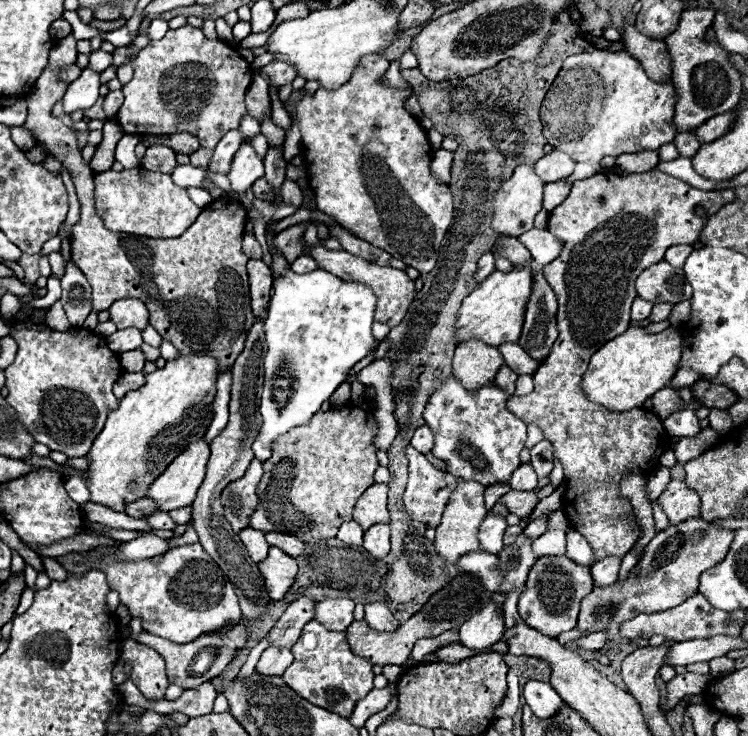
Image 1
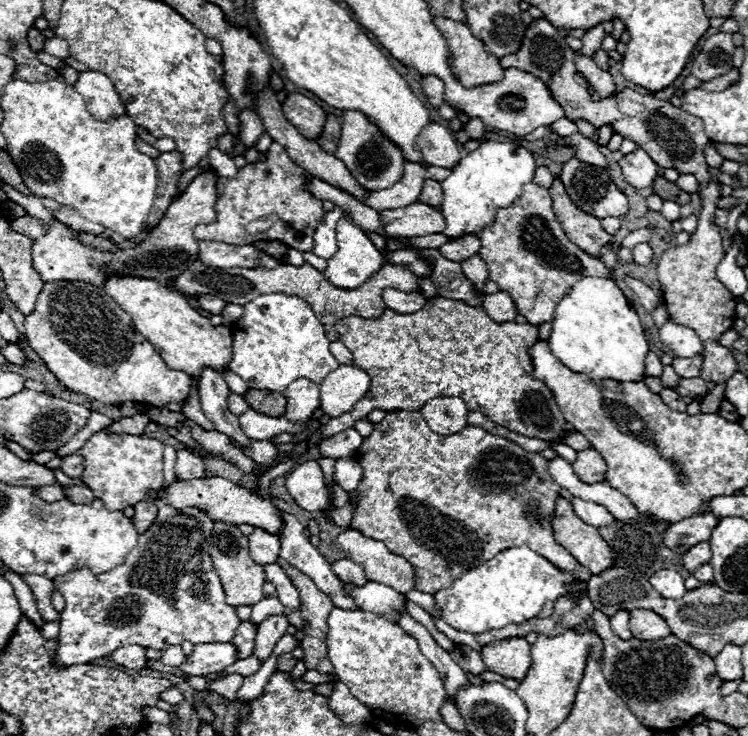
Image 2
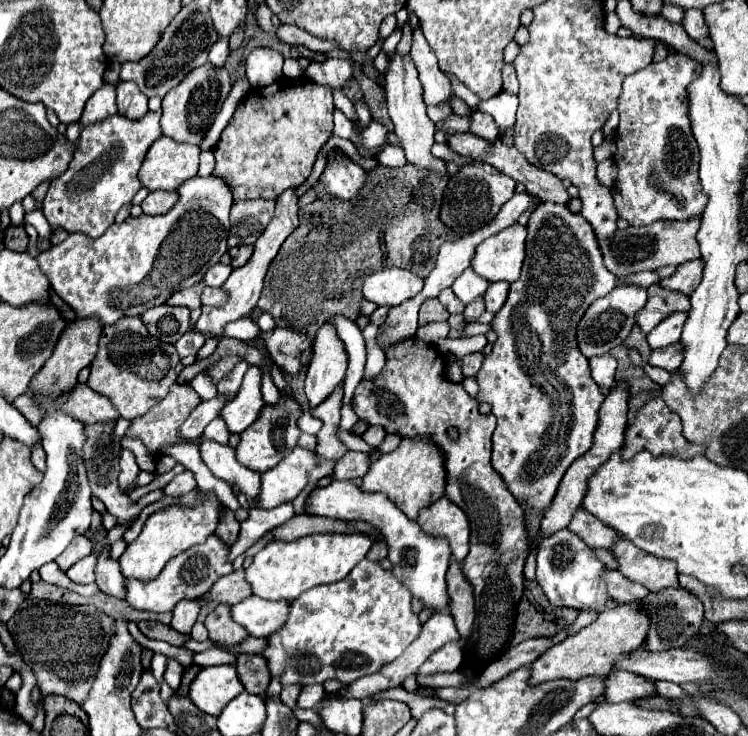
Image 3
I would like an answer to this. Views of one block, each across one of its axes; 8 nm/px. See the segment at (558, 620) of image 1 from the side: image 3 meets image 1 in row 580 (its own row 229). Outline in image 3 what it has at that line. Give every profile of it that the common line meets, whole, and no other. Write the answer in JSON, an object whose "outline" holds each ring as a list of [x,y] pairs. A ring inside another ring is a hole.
{"outline":[[[540,204],[536,210],[532,210],[526,230],[528,238],[522,274],[510,284],[508,300],[492,320],[492,330],[498,334],[498,340],[476,374],[480,384],[480,394],[476,400],[488,402],[492,406],[492,414],[498,418],[492,436],[492,466],[502,476],[516,500],[530,506],[530,510],[526,510],[526,528],[530,544],[534,544],[534,536],[540,530],[540,518],[552,502],[564,472],[592,446],[604,394],[590,378],[588,358],[580,352],[576,342],[576,328],[588,306],[596,298],[602,298],[616,288],[616,276],[604,268],[596,234],[588,220],[570,212],[568,206]]]}

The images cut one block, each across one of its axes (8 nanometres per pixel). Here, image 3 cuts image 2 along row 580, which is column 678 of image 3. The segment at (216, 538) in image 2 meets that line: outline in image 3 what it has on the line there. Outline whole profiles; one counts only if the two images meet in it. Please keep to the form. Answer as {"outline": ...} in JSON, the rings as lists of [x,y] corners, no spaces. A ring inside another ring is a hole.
{"outline":[[[666,220],[652,222],[648,226],[628,226],[624,230],[616,230],[614,236],[606,240],[598,240],[600,252],[604,256],[604,266],[618,278],[624,280],[630,274],[642,270],[658,270],[662,266],[678,266],[688,260],[696,260],[700,256],[700,248],[696,244],[696,232],[700,228],[700,220]]]}

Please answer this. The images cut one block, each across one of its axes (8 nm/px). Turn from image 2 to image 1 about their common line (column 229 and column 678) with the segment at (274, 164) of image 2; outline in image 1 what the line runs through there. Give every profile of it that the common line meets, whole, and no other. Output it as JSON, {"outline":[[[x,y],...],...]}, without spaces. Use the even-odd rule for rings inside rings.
{"outline":[[[604,170],[586,180],[574,182],[568,198],[560,206],[556,206],[548,216],[548,230],[562,242],[562,252],[556,260],[546,264],[542,272],[558,298],[560,336],[554,342],[550,356],[540,364],[538,372],[534,374],[534,392],[522,398],[512,396],[508,400],[508,410],[512,410],[526,424],[538,424],[544,430],[546,440],[554,444],[554,458],[562,462],[564,476],[568,482],[564,496],[566,502],[562,504],[562,508],[570,520],[570,526],[592,544],[596,560],[602,560],[606,556],[624,558],[634,546],[634,540],[638,538],[636,526],[626,520],[612,520],[616,516],[632,512],[630,502],[626,498],[620,498],[618,484],[628,468],[642,468],[642,472],[652,472],[658,466],[660,456],[668,450],[670,440],[666,440],[668,434],[662,426],[662,420],[654,412],[648,412],[644,408],[632,408],[628,412],[610,412],[604,406],[590,402],[580,386],[582,376],[588,368],[588,360],[608,340],[616,338],[628,328],[630,306],[632,320],[646,320],[650,316],[652,304],[642,298],[636,298],[636,276],[640,276],[644,268],[650,268],[652,264],[660,262],[670,246],[698,242],[700,232],[704,224],[710,220],[710,216],[714,216],[724,204],[732,200],[732,190],[702,192],[660,170],[628,176],[618,176],[614,170]]]}

